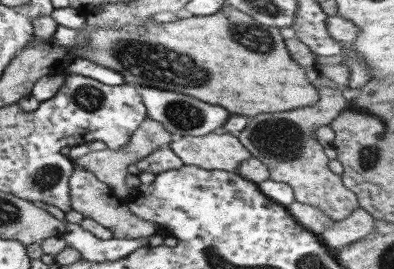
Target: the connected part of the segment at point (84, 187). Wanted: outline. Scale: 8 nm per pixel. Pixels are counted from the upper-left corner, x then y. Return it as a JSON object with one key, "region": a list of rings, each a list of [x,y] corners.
{"region":[[[74,164],[74,169],[68,179],[68,194],[71,198],[71,210],[80,213],[83,217],[92,218],[94,222],[109,230],[117,239],[148,239],[157,233],[154,222],[140,220],[132,215],[126,206],[125,200],[120,200],[113,192],[100,182],[91,172]]]}

